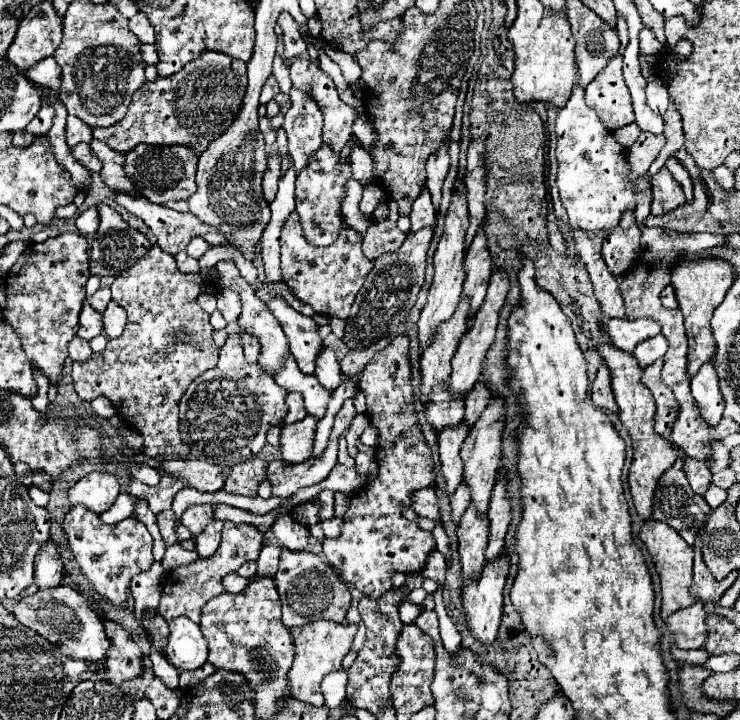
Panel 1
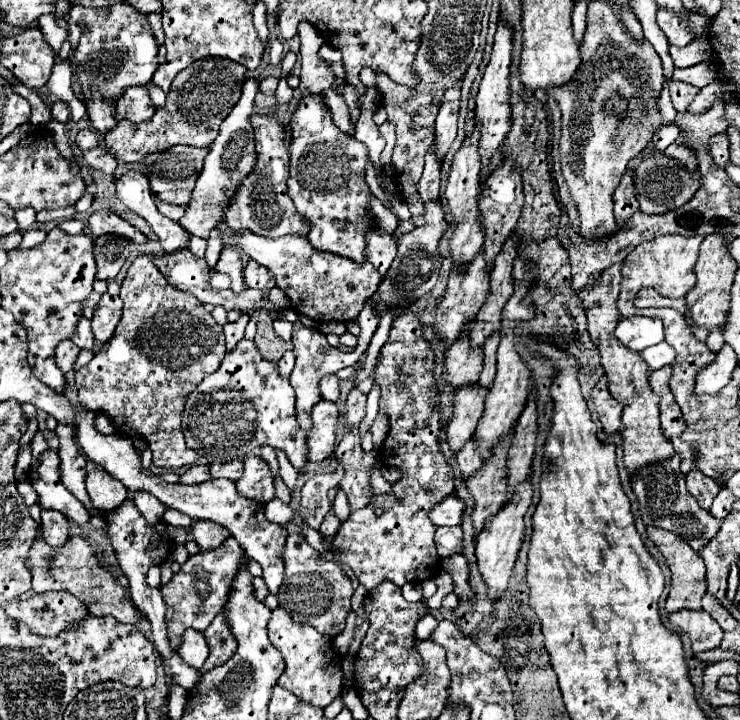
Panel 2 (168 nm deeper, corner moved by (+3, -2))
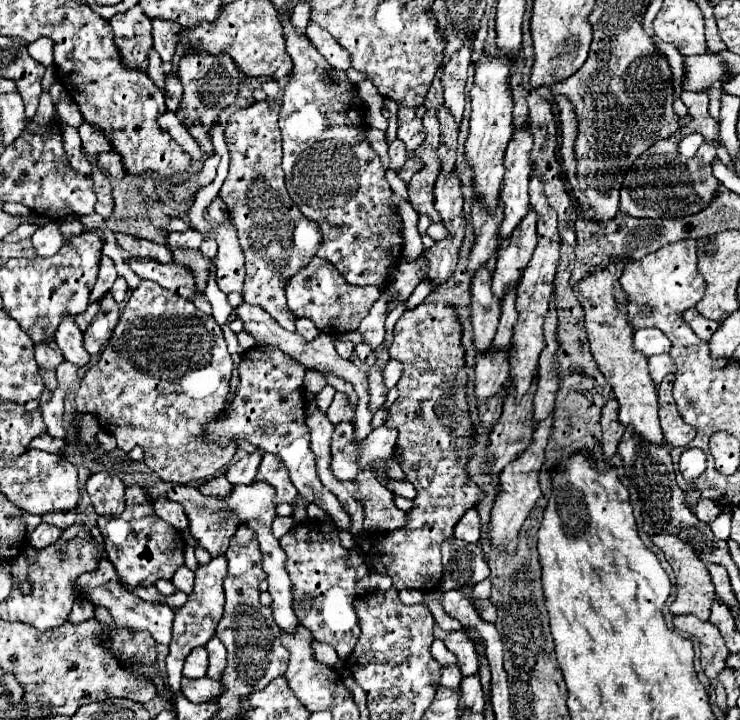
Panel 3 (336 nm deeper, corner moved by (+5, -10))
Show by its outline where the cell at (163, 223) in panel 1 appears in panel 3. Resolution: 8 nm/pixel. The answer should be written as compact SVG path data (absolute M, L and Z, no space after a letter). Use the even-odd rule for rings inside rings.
M313 258L309 266L301 268L287 284L287 304L293 310L293 314L299 318L313 320L315 326L329 336L357 330L361 320L369 314L373 302L379 298L379 294L381 292L375 286L361 288L347 284L343 276L339 276L335 266L321 258Z

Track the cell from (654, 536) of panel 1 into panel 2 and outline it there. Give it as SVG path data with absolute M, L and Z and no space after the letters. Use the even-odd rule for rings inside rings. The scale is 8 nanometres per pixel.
M649 526L647 536L655 544L655 548L661 552L661 556L665 558L665 564L671 570L671 590L669 590L669 596L665 602L665 612L673 614L683 608L701 610L701 598L707 592L707 584L705 584L705 566L703 566L703 560L699 558L699 554L695 554L689 548L689 544L685 544L685 540L681 540L681 536L673 534L673 532L665 532L663 528Z

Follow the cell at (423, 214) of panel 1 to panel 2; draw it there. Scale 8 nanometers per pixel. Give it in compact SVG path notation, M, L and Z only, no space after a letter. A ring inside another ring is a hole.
M429 150L425 156L425 170L417 186L423 204L439 198L439 172L441 172L441 162L433 156L433 150Z

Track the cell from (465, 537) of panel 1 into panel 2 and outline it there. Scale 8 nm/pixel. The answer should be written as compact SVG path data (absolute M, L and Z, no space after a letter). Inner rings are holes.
M511 436L501 442L489 460L467 480L467 490L475 500L471 522L475 536L485 528L487 518L495 516L505 504L505 456L509 450Z

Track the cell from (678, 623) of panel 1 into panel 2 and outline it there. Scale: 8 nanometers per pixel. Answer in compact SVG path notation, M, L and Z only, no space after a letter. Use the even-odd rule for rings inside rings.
M679 610L669 616L669 622L689 634L693 652L705 652L719 646L723 638L721 626L703 610Z

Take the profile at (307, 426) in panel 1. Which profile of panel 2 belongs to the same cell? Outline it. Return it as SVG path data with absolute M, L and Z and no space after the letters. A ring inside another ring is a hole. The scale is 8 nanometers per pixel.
M319 400L311 412L313 426L307 432L309 444L309 462L321 462L331 456L337 448L337 426L339 426L339 408L335 402Z

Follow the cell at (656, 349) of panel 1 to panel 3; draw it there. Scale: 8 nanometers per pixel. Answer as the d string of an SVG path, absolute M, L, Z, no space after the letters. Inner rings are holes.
M657 354L649 358L649 372L655 384L659 384L667 374L677 372L677 366L669 354Z

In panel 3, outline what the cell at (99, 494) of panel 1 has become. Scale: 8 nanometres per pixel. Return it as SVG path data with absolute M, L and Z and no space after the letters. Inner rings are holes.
M97 472L89 476L85 490L91 504L101 516L117 516L125 510L125 484L111 472Z

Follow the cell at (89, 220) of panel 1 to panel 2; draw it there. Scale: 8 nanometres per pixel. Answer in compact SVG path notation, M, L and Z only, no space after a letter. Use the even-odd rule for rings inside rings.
M99 210L99 212L89 214L89 220L85 222L85 228L93 236L117 234L117 236L125 236L133 242L145 242L147 240L137 228L133 228L129 222L125 222L123 218L119 218L117 214L109 212L109 210Z

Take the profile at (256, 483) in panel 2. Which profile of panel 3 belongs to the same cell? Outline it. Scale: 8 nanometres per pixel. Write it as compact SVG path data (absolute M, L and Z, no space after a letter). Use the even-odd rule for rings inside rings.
M263 454L257 480L269 482L277 490L277 496L275 496L277 504L291 502L297 496L295 486L291 484L291 478L287 476L287 468L283 468L283 462L275 454Z

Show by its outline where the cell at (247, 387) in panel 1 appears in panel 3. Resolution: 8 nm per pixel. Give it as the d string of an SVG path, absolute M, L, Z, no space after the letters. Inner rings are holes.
M267 346L265 350L253 350L243 356L243 362L239 366L241 386L233 398L233 402L227 402L231 406L229 416L223 414L213 420L207 426L207 436L211 440L221 442L223 446L233 442L233 438L249 440L253 446L257 446L263 452L271 452L281 458L281 462L287 466L289 476L301 496L305 496L311 504L317 504L321 510L325 510L335 526L339 530L349 530L349 516L345 508L339 504L337 496L329 492L315 468L315 456L309 448L307 440L307 424L303 424L303 376L305 366L285 352L279 352L279 348Z

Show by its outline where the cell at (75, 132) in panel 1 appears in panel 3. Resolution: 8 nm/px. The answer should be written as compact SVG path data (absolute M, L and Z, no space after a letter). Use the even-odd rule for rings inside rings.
M83 122L79 128L79 136L83 142L83 152L87 156L95 156L95 154L111 150L111 142L107 140L107 136L103 134L103 130L99 126Z

